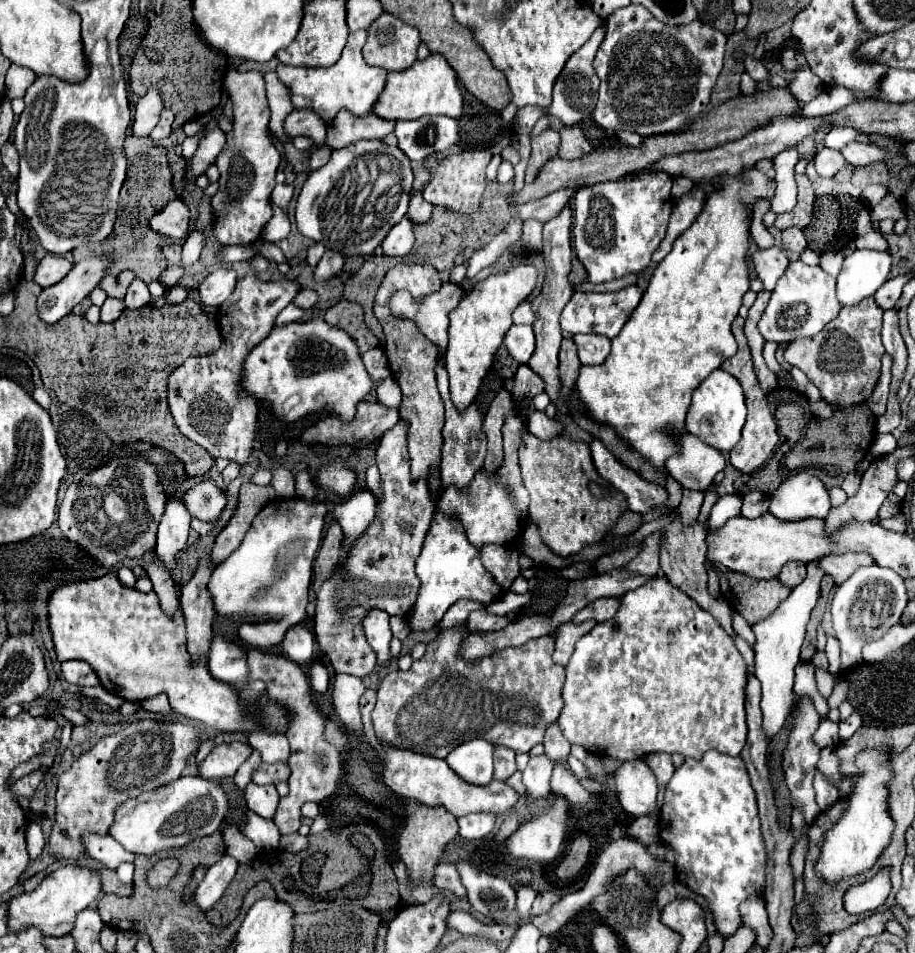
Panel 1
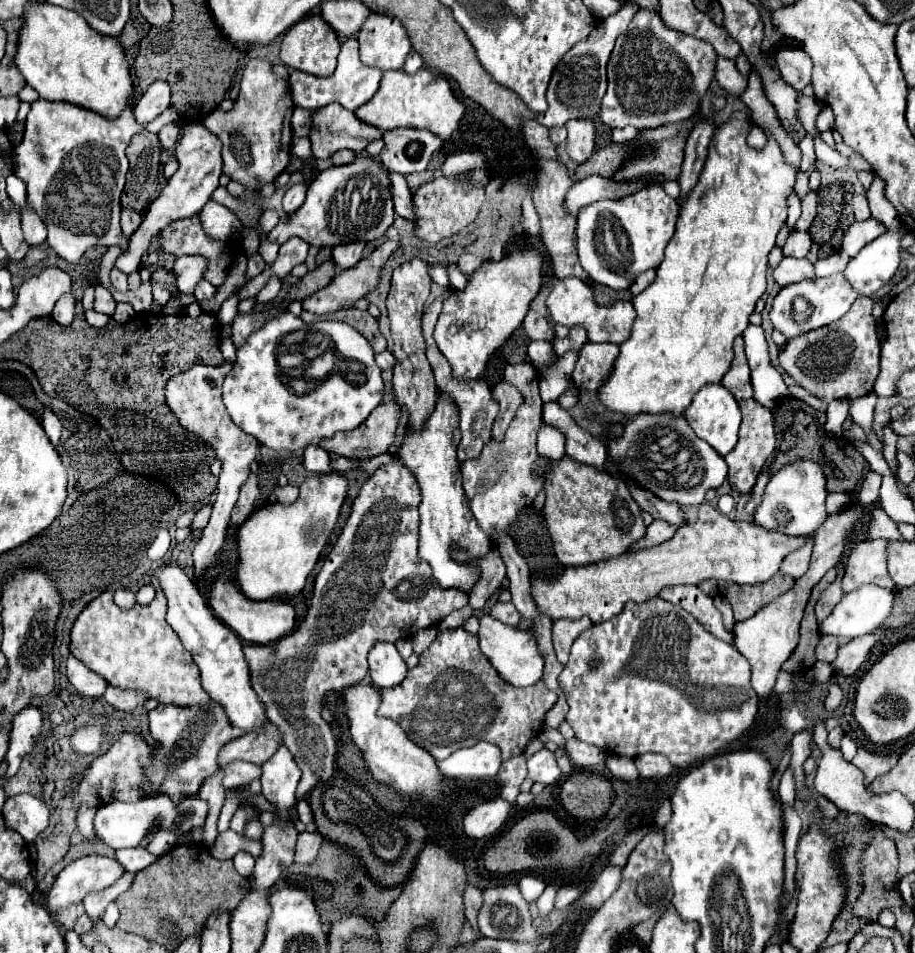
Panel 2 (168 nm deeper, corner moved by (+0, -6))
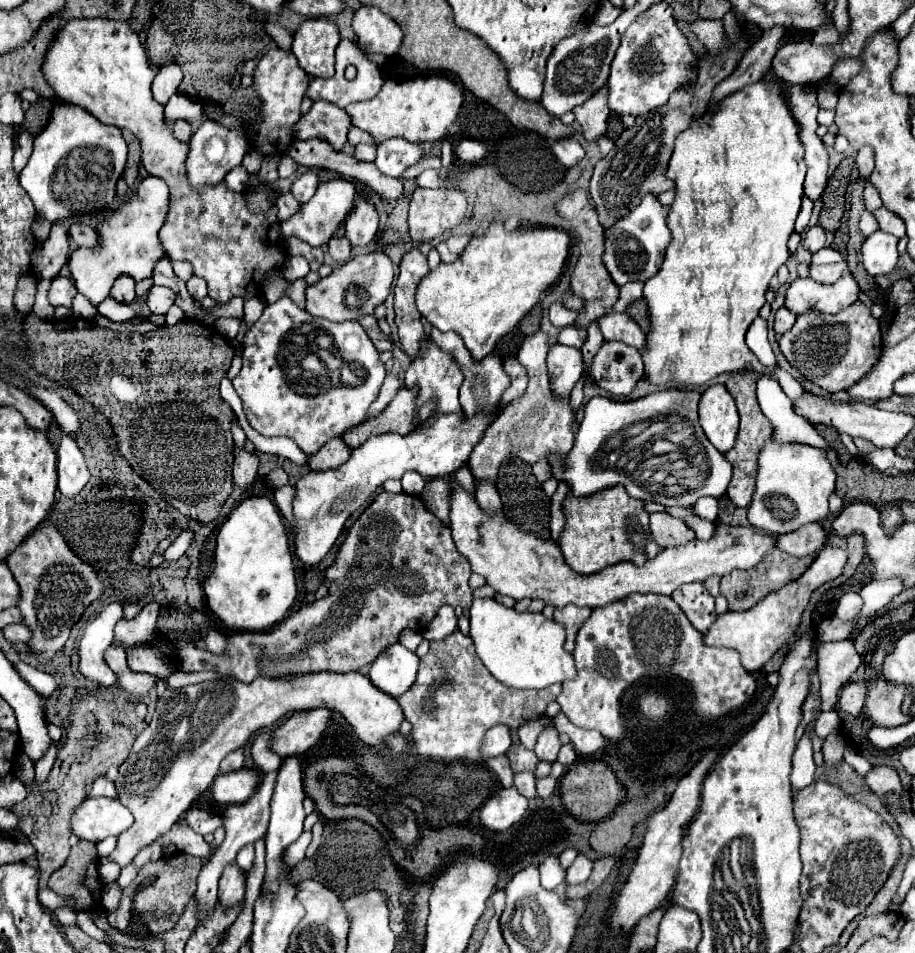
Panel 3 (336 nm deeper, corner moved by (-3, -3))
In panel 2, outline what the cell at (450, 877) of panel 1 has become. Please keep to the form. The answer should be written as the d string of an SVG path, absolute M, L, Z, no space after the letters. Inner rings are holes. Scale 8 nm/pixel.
M467 887L463 901L465 901L465 917L467 917L469 925L471 925L471 929L479 931L479 927L477 927L477 911L481 909L481 903L483 903L483 891L477 889L477 887Z

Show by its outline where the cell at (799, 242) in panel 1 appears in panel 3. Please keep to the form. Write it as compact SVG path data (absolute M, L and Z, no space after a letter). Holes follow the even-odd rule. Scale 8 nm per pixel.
M812 226L804 232L804 238L802 238L802 246L808 250L808 252L818 252L820 248L824 248L824 242L826 242L826 236L824 236L824 230L820 226Z

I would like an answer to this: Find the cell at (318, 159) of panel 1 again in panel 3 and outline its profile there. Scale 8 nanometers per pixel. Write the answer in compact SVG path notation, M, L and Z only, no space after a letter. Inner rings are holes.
M358 144L354 148L354 158L356 160L366 160L366 162L372 162L376 158L376 146L370 146L370 144Z

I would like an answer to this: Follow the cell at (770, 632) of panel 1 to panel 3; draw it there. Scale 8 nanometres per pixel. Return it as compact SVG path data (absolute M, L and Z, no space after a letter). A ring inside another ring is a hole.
M826 544L816 560L810 564L810 568L792 584L786 584L780 590L770 592L768 596L764 596L754 608L746 610L746 612L726 612L724 616L718 616L716 624L710 628L710 632L704 634L704 642L708 646L724 646L724 648L734 648L740 652L742 656L742 664L748 672L758 672L762 670L772 656L790 640L796 636L796 630L800 628L800 618L802 612L810 600L810 594L826 584L828 580L834 580L836 576L842 574L842 566L846 564L848 554L842 548L832 548L830 544Z

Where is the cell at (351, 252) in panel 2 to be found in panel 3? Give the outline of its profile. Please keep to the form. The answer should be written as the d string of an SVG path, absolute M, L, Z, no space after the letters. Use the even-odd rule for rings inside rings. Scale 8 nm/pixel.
M360 198L356 208L352 210L352 216L346 220L344 230L352 248L368 246L370 242L374 242L378 234L378 212L374 204Z

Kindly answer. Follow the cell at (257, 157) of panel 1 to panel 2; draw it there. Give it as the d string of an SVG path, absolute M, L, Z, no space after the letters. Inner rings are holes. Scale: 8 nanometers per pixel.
M251 59L245 67L239 97L233 107L229 111L215 109L203 121L203 125L223 141L223 173L247 185L247 191L259 191L263 183L273 181L289 163L293 109L295 103L289 95L289 81L275 75L267 59Z

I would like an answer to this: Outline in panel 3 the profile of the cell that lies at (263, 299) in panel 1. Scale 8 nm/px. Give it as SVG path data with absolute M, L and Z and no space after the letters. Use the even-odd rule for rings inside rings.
M332 238L328 242L328 254L330 258L336 262L336 264L344 264L350 260L350 254L352 254L352 248L348 244L346 238Z

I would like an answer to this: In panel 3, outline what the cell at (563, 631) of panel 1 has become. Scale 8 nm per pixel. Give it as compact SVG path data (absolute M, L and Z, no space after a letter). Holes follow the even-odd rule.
M570 604L568 608L562 608L562 610L554 610L554 620L558 624L562 624L564 630L566 630L566 642L564 642L564 650L566 652L574 650L576 634L580 630L580 626L588 620L590 612L592 612L590 608L578 608L574 604Z

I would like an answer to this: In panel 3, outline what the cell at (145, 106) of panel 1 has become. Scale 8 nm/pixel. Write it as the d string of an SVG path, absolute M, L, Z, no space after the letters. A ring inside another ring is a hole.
M164 66L158 70L154 82L152 82L152 96L158 104L166 104L172 94L178 92L178 86L182 82L182 70L178 66Z

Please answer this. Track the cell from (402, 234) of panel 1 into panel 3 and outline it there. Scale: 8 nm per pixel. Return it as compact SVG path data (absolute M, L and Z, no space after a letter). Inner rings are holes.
M374 250L368 254L354 256L342 266L336 266L334 272L326 278L320 278L316 284L306 288L306 310L312 316L320 316L332 322L344 322L344 320L358 320L360 316L372 314L374 306L384 302L390 286L392 286L392 262L386 252ZM348 298L348 304L346 304Z

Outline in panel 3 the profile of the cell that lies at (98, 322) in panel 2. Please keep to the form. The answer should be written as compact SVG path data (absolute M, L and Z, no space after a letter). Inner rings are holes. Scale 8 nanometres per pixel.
M78 294L74 298L74 304L72 304L72 312L74 316L80 316L80 318L96 318L98 316L98 308L90 304L90 300L82 294Z

